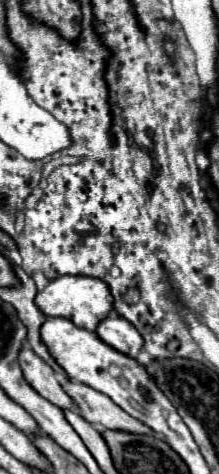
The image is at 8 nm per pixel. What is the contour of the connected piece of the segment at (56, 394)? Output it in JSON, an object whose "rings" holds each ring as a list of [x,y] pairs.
{"rings":[[[22,348],[18,362],[24,372],[24,378],[40,396],[44,396],[46,400],[50,400],[52,404],[64,410],[72,410],[76,406],[74,400],[70,400],[70,396],[64,392],[64,388],[56,380],[54,370],[40,356],[36,356],[28,348]]]}

